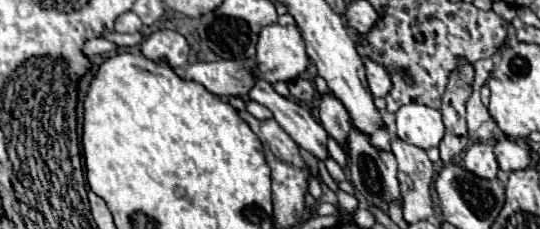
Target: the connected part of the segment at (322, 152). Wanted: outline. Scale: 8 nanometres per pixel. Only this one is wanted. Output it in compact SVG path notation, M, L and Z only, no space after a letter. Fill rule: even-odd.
M258 80L252 92L248 94L250 100L256 100L258 104L264 104L272 110L274 120L292 136L292 140L314 154L320 160L328 158L328 132L320 122L312 118L306 106L298 104L296 100L284 98L274 92L274 88L266 80Z

